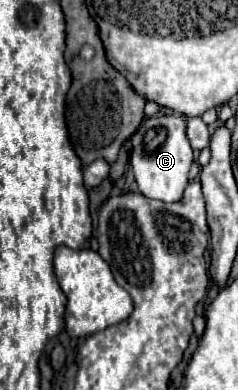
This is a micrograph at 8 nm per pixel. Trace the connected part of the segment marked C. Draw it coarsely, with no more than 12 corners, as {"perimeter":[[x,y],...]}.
{"perimeter":[[146,118],[130,164],[146,198],[178,202],[194,162],[186,118]]}

